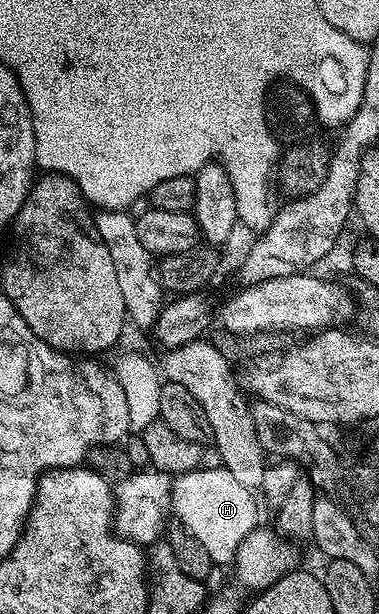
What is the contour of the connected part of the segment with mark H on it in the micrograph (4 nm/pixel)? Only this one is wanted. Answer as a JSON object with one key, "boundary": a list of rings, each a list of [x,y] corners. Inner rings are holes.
{"boundary":[[[206,465],[179,476],[173,486],[172,511],[174,515],[178,514],[177,522],[187,527],[210,555],[218,555],[218,565],[222,565],[222,555],[234,555],[222,551],[222,547],[236,547],[234,531],[242,535],[242,527],[256,527],[259,522],[254,497],[255,492],[236,481],[229,469],[223,465]],[[226,531],[230,531],[230,535],[226,535]],[[214,547],[218,547],[218,551],[214,551]]]}

